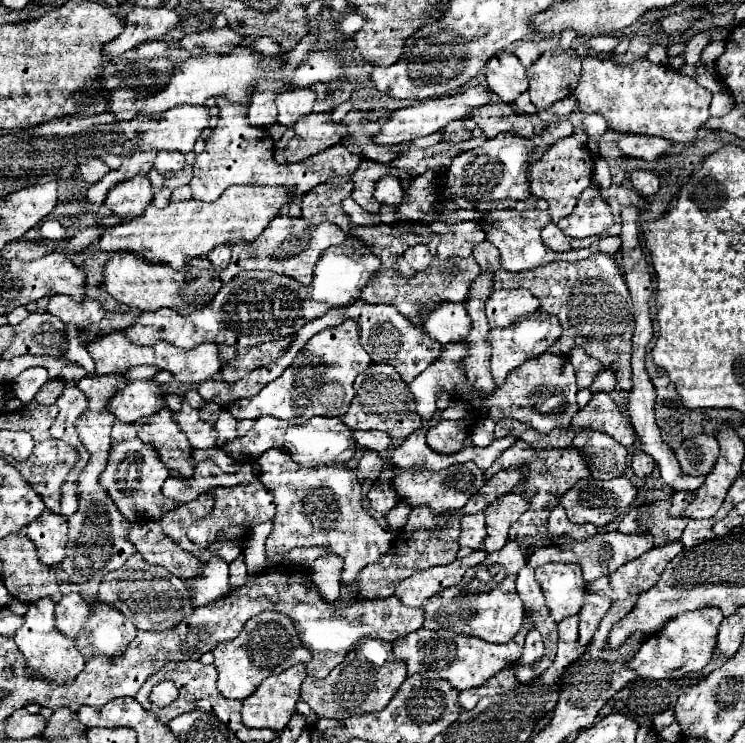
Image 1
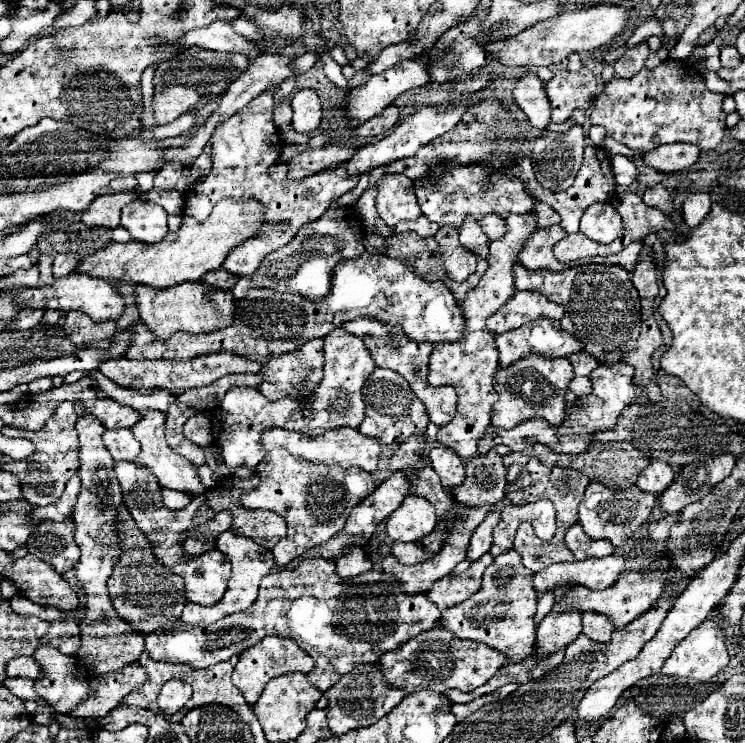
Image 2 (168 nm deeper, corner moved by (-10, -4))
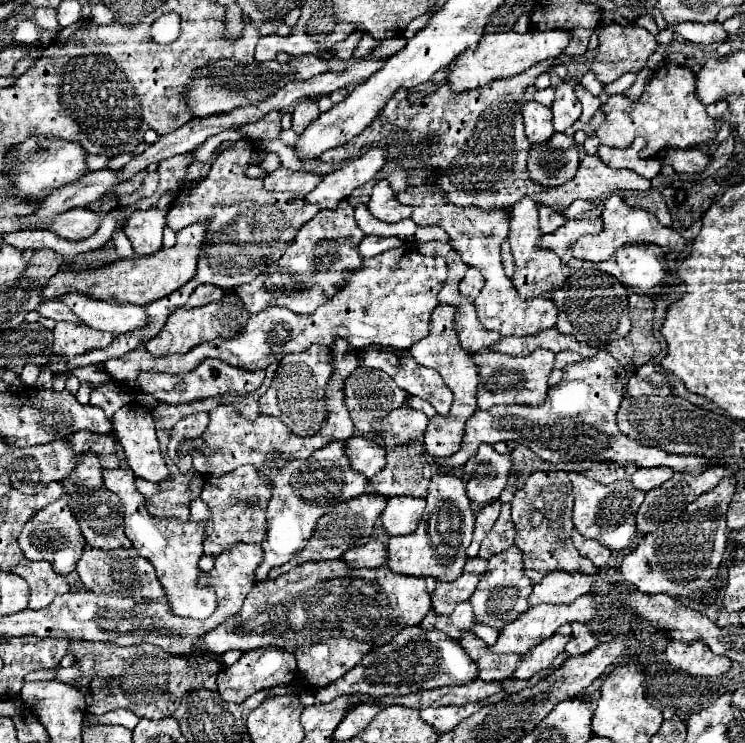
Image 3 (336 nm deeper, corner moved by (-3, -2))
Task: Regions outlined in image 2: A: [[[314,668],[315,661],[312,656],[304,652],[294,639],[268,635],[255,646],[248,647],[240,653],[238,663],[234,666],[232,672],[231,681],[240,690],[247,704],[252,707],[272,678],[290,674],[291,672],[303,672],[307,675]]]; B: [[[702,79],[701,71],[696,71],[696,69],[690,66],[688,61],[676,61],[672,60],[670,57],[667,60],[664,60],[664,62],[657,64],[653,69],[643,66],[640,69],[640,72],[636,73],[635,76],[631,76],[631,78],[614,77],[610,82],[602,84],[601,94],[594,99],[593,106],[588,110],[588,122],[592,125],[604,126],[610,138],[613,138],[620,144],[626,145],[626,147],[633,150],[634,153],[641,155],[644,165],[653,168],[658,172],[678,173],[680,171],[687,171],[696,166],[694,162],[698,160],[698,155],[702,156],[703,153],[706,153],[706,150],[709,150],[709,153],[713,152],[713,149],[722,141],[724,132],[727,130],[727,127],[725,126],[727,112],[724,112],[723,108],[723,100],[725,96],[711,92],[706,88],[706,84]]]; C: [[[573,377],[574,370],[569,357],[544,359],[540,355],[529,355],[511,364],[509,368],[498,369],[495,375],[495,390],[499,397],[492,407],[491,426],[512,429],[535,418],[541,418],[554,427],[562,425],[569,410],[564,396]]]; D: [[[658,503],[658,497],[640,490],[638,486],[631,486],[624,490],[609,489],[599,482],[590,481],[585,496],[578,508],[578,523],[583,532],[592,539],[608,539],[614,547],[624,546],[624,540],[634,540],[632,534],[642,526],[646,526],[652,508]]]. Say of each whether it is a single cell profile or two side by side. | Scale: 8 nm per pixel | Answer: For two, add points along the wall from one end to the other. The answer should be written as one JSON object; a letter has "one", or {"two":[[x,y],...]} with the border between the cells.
{"A":"one","B":{"two":[[703,152],[693,143],[677,141],[653,147],[641,155]]},"C":"one","D":"one"}

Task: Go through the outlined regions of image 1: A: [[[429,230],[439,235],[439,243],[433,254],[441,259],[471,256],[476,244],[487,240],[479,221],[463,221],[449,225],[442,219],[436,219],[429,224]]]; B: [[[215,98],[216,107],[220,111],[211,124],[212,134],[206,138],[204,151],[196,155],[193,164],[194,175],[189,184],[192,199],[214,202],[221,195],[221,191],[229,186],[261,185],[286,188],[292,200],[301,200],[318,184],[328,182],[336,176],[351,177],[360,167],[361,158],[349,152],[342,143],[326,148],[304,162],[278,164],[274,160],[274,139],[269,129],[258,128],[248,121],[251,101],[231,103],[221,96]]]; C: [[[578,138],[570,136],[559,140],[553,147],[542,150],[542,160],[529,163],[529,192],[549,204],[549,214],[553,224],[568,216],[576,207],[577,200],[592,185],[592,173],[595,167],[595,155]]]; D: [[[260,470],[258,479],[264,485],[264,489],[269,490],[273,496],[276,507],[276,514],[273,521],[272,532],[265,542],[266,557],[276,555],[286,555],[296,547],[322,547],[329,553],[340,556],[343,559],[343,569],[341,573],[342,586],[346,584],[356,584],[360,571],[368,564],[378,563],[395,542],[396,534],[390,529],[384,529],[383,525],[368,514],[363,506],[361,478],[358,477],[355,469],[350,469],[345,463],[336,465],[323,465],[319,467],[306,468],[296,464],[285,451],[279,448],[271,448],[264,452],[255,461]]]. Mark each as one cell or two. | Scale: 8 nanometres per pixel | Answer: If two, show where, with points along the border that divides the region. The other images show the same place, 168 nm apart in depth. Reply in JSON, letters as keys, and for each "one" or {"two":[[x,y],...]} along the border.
{"A":"one","B":"one","C":"one","D":"one"}

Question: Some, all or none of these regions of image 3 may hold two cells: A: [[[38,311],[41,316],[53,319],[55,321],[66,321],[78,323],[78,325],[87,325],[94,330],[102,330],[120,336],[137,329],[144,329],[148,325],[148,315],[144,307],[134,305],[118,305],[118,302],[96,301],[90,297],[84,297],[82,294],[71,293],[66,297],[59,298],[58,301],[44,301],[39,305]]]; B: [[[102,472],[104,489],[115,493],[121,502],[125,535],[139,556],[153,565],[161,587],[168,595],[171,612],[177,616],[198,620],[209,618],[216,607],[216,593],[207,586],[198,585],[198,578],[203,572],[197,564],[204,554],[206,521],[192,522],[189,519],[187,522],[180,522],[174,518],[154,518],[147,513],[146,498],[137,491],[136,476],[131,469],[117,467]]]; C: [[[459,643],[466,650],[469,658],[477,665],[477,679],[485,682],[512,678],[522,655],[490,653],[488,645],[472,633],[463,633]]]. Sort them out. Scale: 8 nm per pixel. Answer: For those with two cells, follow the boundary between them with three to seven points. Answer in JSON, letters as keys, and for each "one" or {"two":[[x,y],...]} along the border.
{"A":{"two":[[58,301],[62,301],[84,324]]},"B":"one","C":"one"}

